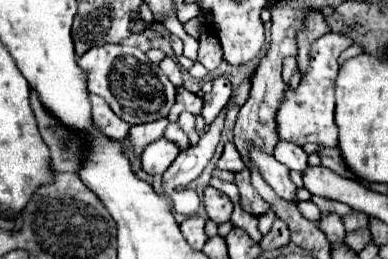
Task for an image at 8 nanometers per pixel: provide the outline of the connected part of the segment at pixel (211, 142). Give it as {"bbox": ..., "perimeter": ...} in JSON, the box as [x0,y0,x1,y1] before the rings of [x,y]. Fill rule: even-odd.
{"bbox":[163,113,223,193],"perimeter":[[[223,113],[209,125],[205,137],[201,137],[197,145],[189,147],[189,149],[181,151],[181,155],[177,155],[177,159],[171,163],[171,167],[163,175],[163,187],[167,193],[179,185],[189,185],[191,181],[195,181],[201,175],[201,171],[213,157],[213,151],[219,143],[221,129],[223,129]]]}

